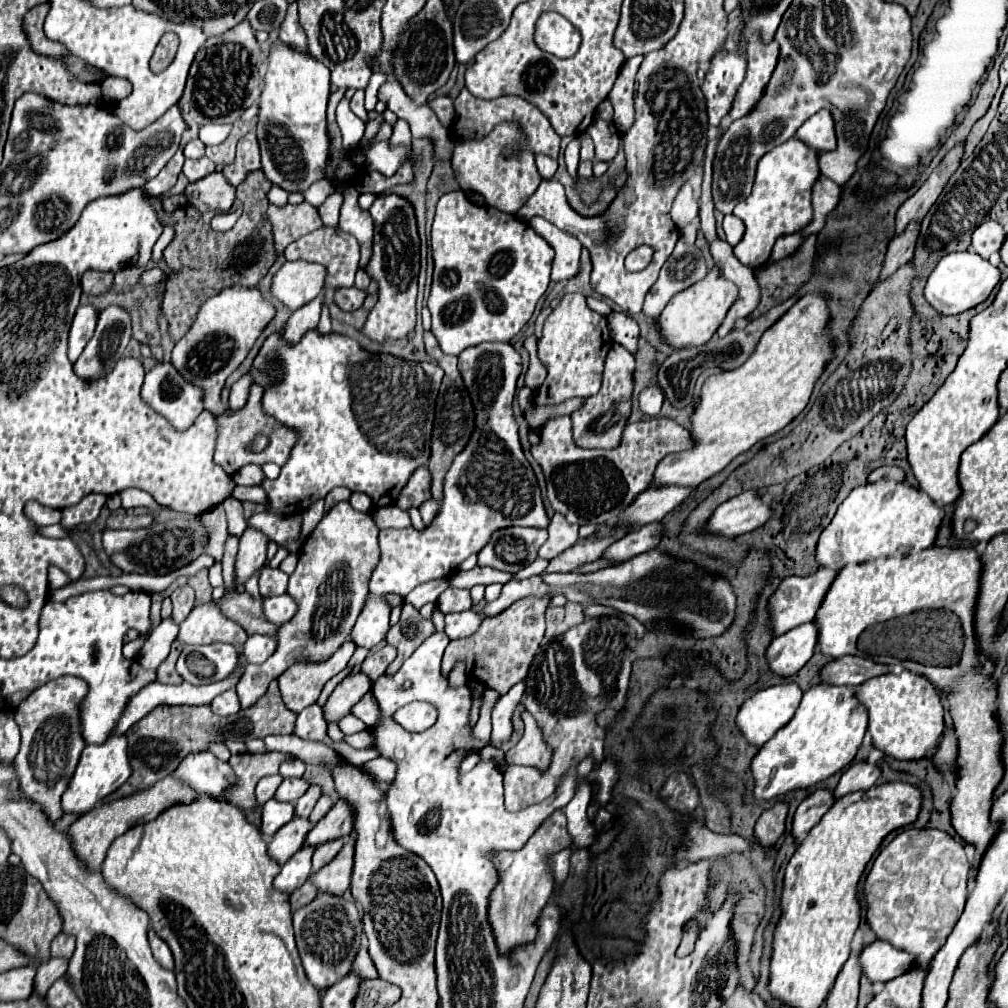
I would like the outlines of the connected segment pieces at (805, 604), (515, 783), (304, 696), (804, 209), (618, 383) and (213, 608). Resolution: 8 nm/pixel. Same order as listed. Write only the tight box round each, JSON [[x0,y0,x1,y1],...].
[[769,568,837,636],[505,614,635,810],[279,644,355,712],[733,138,821,268],[573,344,635,448],[179,602,247,646]]

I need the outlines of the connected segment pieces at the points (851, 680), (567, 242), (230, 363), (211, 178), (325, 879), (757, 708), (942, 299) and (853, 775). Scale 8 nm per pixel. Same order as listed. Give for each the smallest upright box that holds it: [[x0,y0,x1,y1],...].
[[821,656,889,688],[529,218,581,280],[171,286,275,418],[185,172,235,212],[311,836,355,894],[737,682,801,746],[925,252,1001,314],[835,762,881,798]]

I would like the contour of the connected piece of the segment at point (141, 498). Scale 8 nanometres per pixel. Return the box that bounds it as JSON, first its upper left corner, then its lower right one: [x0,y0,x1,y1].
[121,488,165,512]

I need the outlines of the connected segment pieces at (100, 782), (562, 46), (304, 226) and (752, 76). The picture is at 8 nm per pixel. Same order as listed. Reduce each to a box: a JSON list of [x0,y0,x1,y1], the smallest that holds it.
[[61,734,131,814],[535,12,581,58],[267,202,323,256],[729,32,779,119]]

